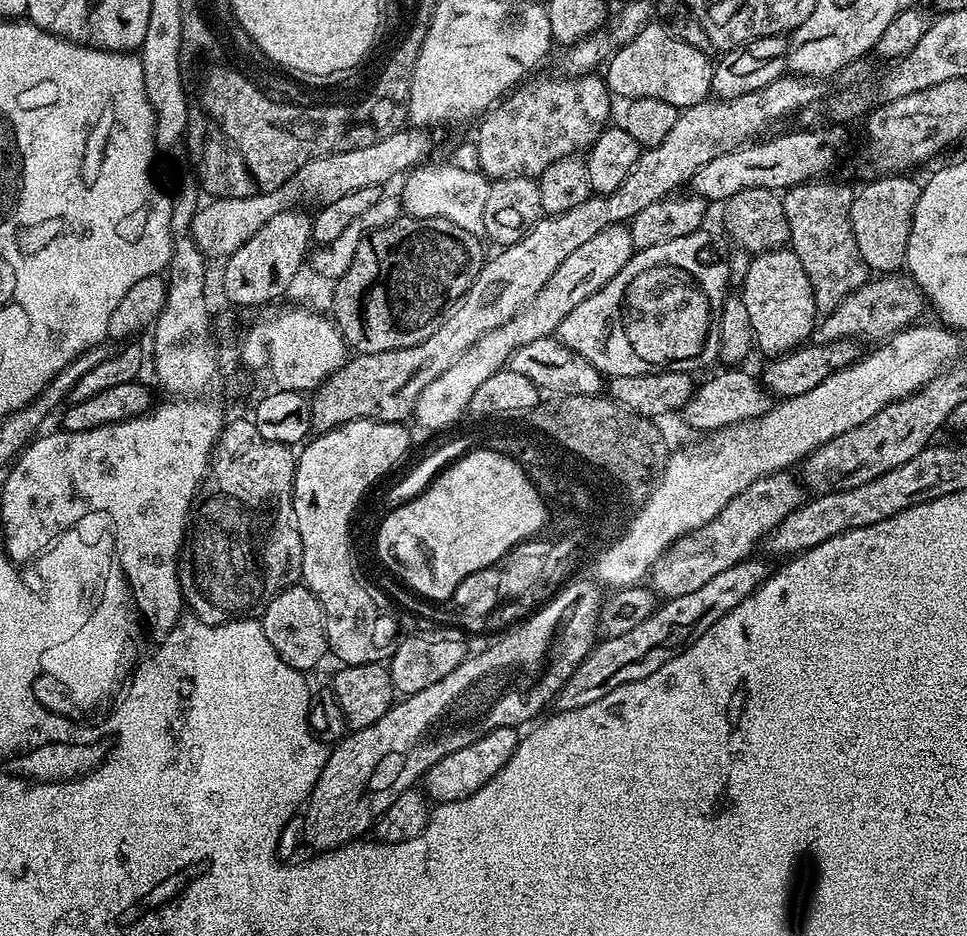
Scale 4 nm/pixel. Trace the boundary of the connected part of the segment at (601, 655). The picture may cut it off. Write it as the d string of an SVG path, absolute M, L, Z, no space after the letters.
M749 558L730 566L730 570L722 570L722 574L714 574L710 582L702 582L699 590L694 590L691 594L682 594L673 600L664 600L656 607L652 614L644 622L629 630L626 634L619 634L617 637L604 638L597 643L596 647L588 657L574 670L574 674L562 686L562 690L557 694L554 704L557 709L569 712L578 710L582 706L590 706L590 702L598 702L610 690L614 690L623 684L644 680L654 670L666 666L670 658L674 658L718 618L730 614L734 606L746 602L754 590L758 590L764 585L764 581L770 575L770 567L764 560Z

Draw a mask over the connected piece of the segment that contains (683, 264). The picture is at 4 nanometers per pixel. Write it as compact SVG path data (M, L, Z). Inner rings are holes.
M699 230L686 234L682 238L675 238L674 241L663 242L662 245L633 252L630 262L626 262L626 266L622 266L622 270L618 270L618 274L614 274L614 278L610 278L606 286L602 286L602 290L590 294L586 302L578 302L578 306L574 306L574 310L570 310L566 318L562 318L558 339L570 350L582 354L586 362L590 362L608 378L622 374L658 374L670 370L695 373L696 368L704 368L712 363L715 365L718 360L718 322L722 314L724 297L730 292L728 282L730 244L723 235L715 236L714 233L706 231ZM654 262L662 262L662 264L670 262L672 266L676 266L678 274L694 274L702 282L702 290L698 290L702 294L700 296L702 302L698 306L696 304L690 306L688 316L684 318L674 316L676 328L674 326L664 328L664 334L668 338L662 338L662 330L658 330L660 338L654 338L652 334L650 340L658 344L658 352L662 348L660 344L666 344L664 352L668 352L670 356L644 356L644 362L642 362L642 360L636 360L636 356L632 354L632 340L636 342L636 334L640 334L640 340L642 340L646 330L630 330L630 346L628 346L624 330L620 328L620 324L624 324L624 318L622 318L624 310L628 306L626 292L622 288L634 278L634 274L642 272ZM678 330L680 330L680 338L676 338Z

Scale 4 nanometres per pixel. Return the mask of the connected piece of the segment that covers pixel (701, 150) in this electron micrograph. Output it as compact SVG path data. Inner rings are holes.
M785 74L770 86L750 90L750 94L715 97L696 106L685 108L673 129L658 146L641 151L636 167L632 168L622 186L612 191L612 208L616 208L616 224L631 221L650 204L671 195L682 182L689 183L694 173L706 162L730 153L755 141L763 128L783 116L792 116L812 104L820 96L820 88L811 76Z

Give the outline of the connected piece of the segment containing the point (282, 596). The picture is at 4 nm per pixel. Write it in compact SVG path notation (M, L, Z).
M297 582L290 588L283 588L269 602L262 617L266 630L266 638L270 638L270 646L286 662L286 666L297 668L307 673L323 656L329 655L328 639L324 633L324 615L318 598L303 583Z

